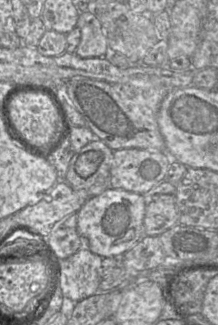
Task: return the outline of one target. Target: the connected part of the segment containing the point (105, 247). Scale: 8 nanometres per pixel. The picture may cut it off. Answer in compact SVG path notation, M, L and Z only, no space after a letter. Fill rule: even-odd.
M111 187L87 199L77 212L77 232L83 246L102 258L122 256L144 237L146 206L143 195Z

